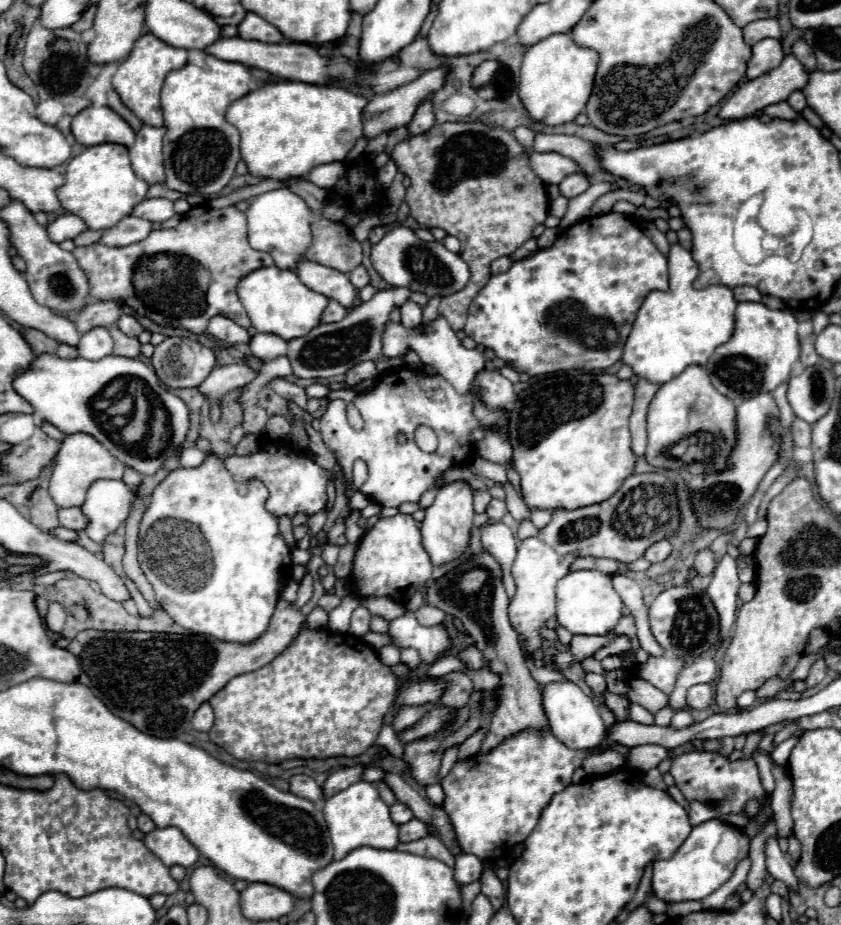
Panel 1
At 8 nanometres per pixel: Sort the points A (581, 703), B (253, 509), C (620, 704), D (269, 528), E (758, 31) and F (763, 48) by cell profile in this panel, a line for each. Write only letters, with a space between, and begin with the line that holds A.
A
B D
C
E
F

